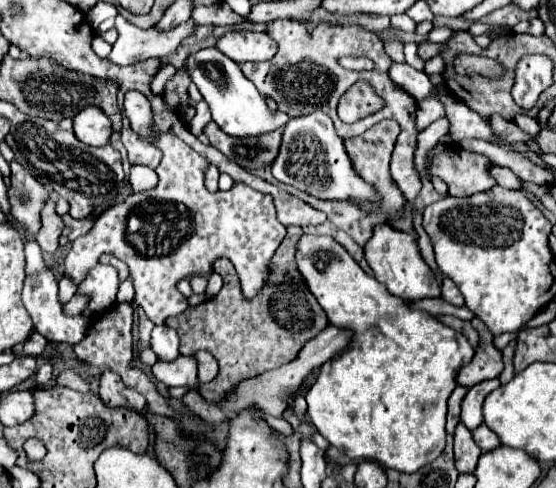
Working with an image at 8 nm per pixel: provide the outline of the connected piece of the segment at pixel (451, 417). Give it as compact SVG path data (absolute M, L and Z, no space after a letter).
M457 386L457 388L453 390L453 394L451 394L451 398L449 398L449 412L447 412L447 432L449 432L449 434L453 434L453 430L455 430L457 422L459 422L459 416L461 416L461 402L463 402L467 390L469 390L469 388Z

